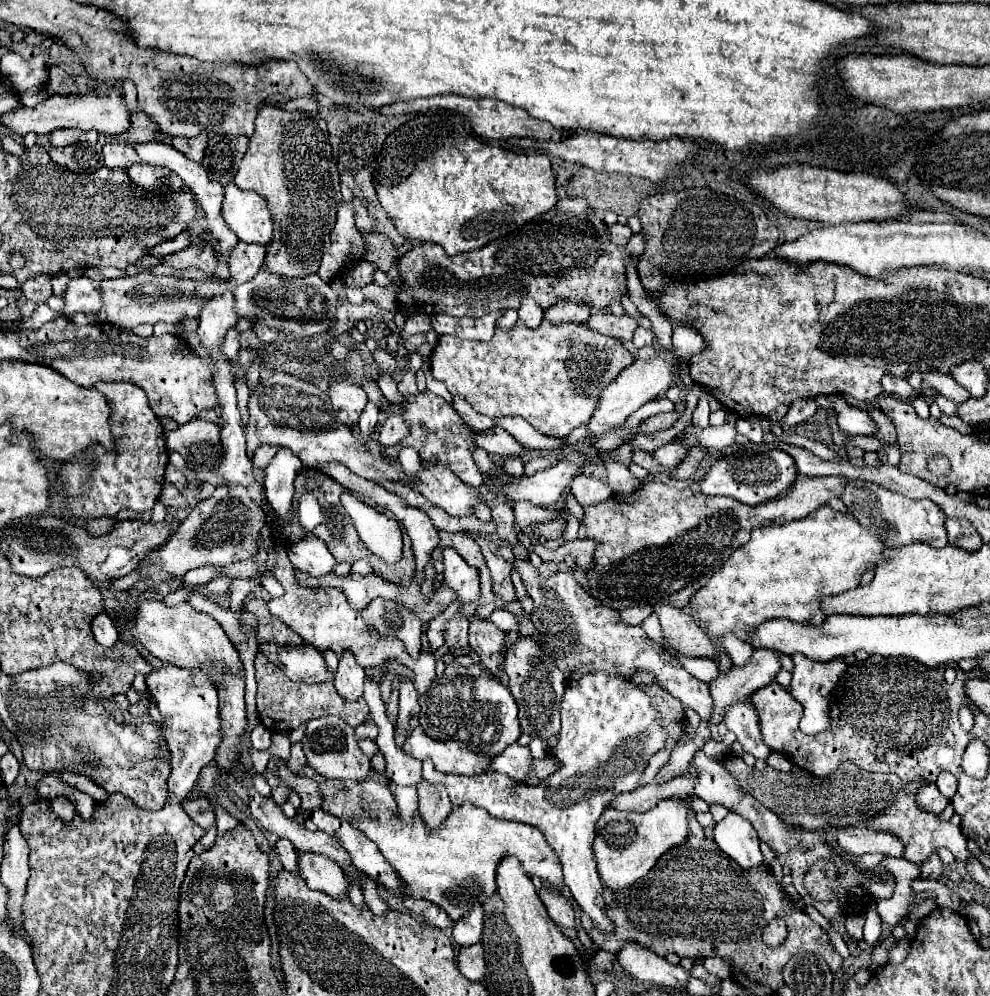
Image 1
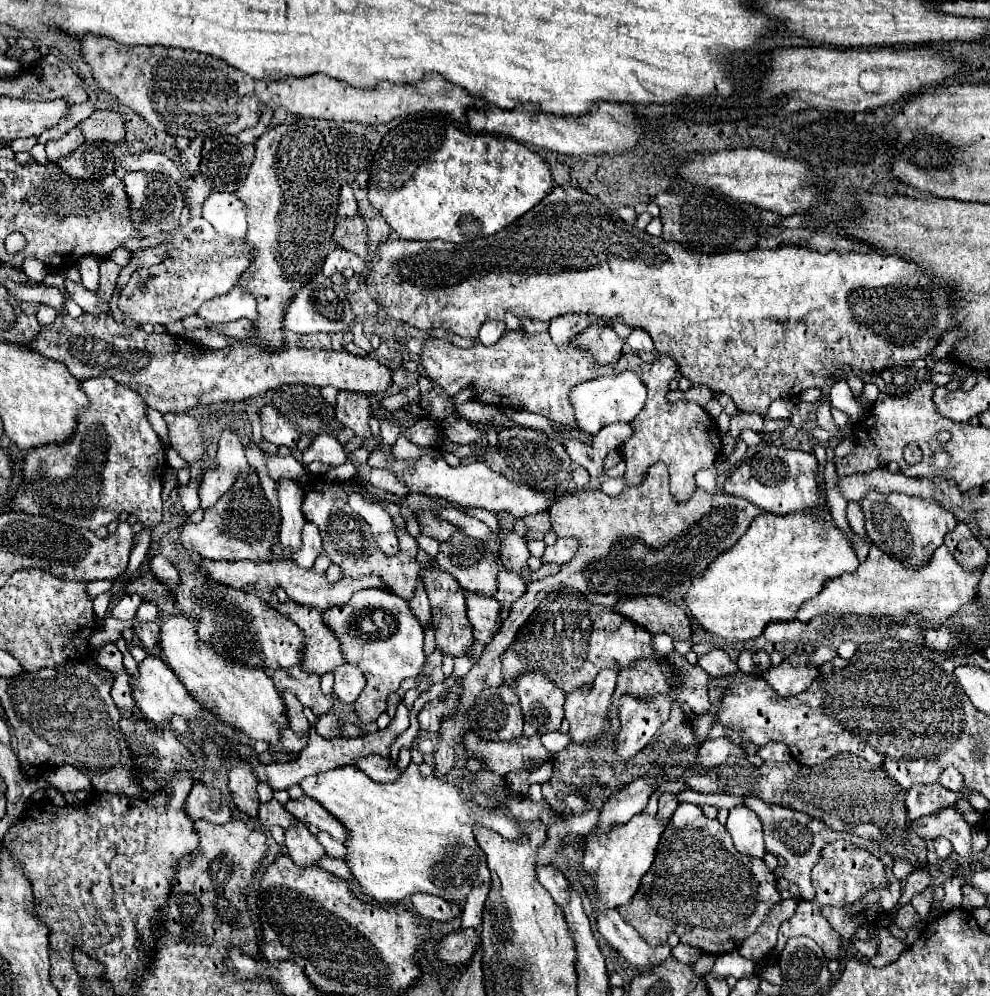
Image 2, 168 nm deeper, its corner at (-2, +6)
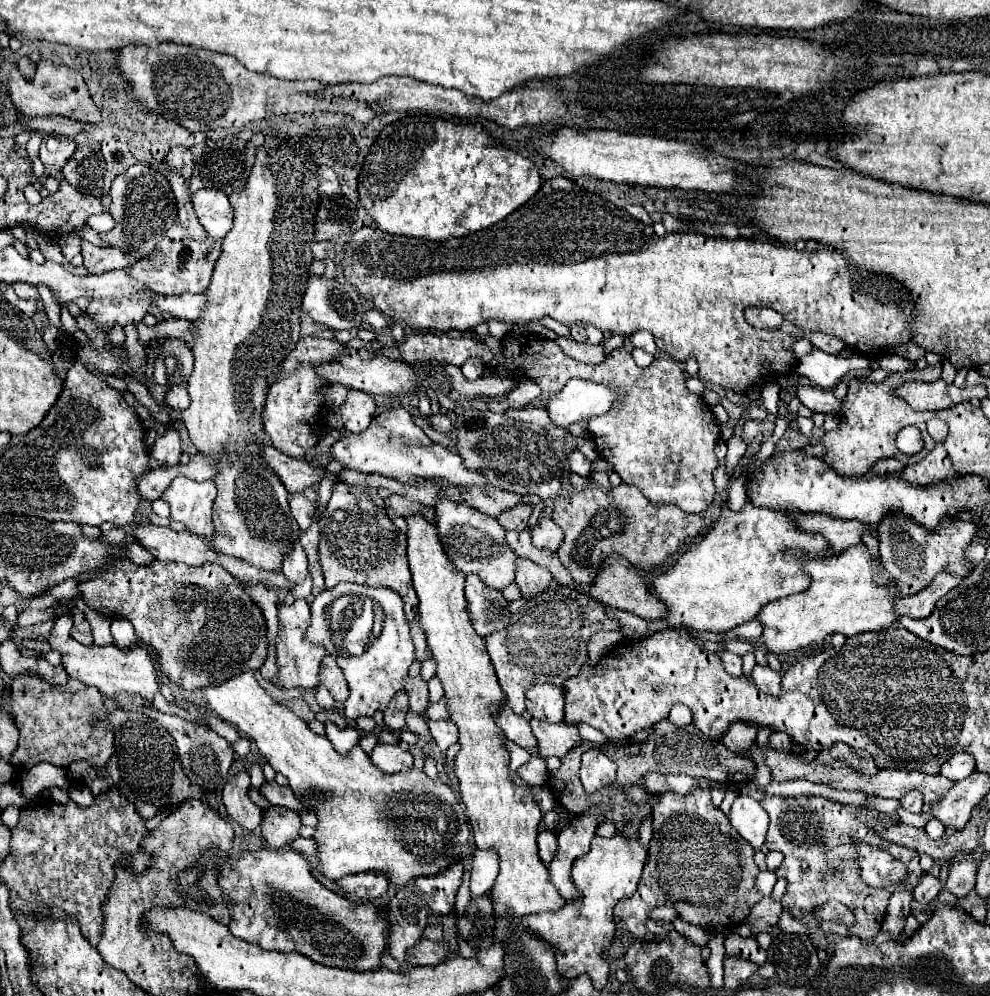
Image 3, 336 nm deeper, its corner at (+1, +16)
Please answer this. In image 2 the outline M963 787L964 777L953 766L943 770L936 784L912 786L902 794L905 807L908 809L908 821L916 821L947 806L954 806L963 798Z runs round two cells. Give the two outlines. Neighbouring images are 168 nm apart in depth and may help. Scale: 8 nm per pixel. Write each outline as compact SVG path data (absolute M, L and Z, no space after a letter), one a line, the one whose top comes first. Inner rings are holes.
M949 766L943 770L938 784L951 792L959 792L964 787L964 777L956 768Z
M938 783L915 785L902 794L905 807L908 809L908 821L916 821L922 816L935 814L935 812L947 806L954 806L962 798L962 791L951 792Z

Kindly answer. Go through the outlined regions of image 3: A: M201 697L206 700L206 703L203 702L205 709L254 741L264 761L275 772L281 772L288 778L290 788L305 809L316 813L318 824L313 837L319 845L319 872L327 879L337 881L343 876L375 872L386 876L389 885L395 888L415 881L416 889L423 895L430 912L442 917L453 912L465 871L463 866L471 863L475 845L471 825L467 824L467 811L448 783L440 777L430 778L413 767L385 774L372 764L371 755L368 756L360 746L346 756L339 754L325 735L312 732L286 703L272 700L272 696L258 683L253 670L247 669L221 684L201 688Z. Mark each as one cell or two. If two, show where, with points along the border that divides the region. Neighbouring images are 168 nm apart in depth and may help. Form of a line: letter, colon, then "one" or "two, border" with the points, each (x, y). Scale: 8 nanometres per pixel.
A: two, border (463, 865), (460, 862), (455, 862), (438, 875), (420, 875), (415, 881)

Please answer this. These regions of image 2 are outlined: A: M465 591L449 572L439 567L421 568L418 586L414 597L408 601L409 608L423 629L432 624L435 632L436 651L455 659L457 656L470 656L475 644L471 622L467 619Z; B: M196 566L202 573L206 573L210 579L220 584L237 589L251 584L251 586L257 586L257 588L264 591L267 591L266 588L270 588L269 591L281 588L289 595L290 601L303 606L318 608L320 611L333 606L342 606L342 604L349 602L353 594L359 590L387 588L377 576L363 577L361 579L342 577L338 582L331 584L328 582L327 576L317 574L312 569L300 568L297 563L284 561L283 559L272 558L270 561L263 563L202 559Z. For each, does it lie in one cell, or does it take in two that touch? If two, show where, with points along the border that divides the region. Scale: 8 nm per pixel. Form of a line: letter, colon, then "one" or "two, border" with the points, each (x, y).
A: two, border (420, 576), (429, 602), (432, 623)
B: one

